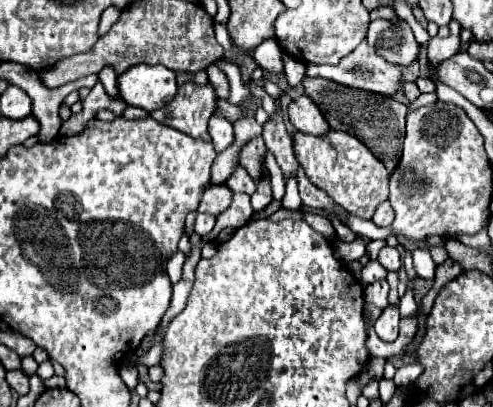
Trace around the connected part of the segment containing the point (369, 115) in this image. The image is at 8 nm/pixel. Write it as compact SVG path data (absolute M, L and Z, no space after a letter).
M306 78L304 80L306 94L316 102L324 118L328 120L332 130L348 132L356 136L360 142L364 142L370 152L384 162L388 170L394 170L394 164L398 164L398 154L402 154L402 138L404 138L404 120L408 106L376 92L366 92L350 86L342 86L332 80L324 78Z

